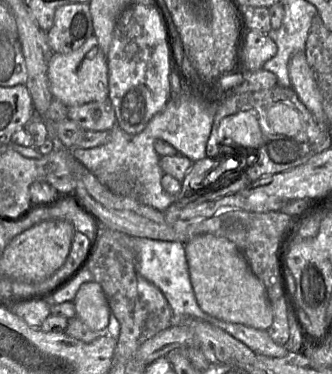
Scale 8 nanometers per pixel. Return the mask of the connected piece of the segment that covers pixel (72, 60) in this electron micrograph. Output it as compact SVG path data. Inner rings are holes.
M93 34L74 52L54 53L48 66L48 81L54 99L59 100L67 107L108 100L107 58L97 37Z

